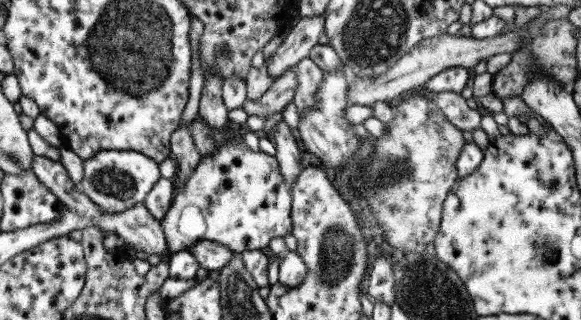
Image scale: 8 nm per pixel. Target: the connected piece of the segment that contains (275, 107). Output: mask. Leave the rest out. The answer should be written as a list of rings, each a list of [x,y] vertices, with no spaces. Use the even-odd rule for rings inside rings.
[[[293,65],[273,80],[256,101],[245,99],[241,108],[247,116],[268,117],[274,113],[281,113],[284,106],[293,101],[296,86],[295,65]]]

